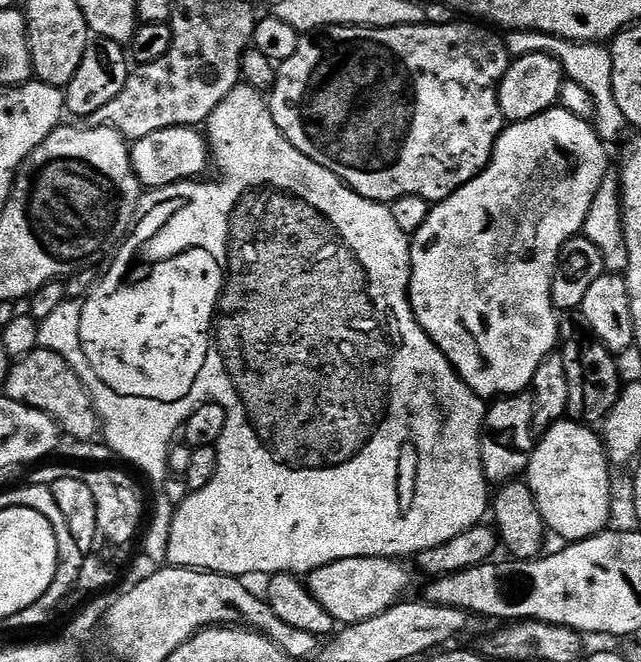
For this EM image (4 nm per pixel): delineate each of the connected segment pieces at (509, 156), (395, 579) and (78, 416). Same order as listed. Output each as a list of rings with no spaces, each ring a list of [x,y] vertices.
[[[562,107],[548,108],[542,114],[538,114],[529,120],[518,120],[509,123],[504,131],[500,133],[500,137],[496,139],[496,145],[492,151],[492,160],[486,167],[476,175],[470,182],[466,182],[466,186],[462,186],[454,194],[450,194],[446,199],[431,205],[426,222],[422,222],[422,226],[411,237],[410,243],[412,246],[412,277],[408,283],[408,300],[412,303],[412,312],[416,315],[416,321],[422,326],[422,330],[426,330],[426,334],[433,340],[434,343],[440,347],[442,354],[448,361],[452,363],[452,368],[459,374],[460,379],[471,388],[475,396],[481,398],[499,398],[501,396],[515,396],[523,393],[525,390],[532,388],[532,379],[538,370],[538,366],[542,366],[542,362],[547,356],[553,355],[554,349],[558,344],[558,309],[552,305],[552,279],[554,278],[554,270],[556,263],[560,257],[562,246],[567,240],[572,239],[574,236],[581,235],[584,223],[586,222],[586,214],[590,210],[590,206],[594,202],[594,198],[598,194],[598,190],[602,186],[605,176],[609,175],[610,168],[608,168],[608,149],[603,140],[595,130],[595,127],[589,121],[578,118],[574,114],[570,114]]]
[[[386,556],[342,558],[307,573],[306,583],[310,594],[322,602],[324,609],[336,619],[337,625],[357,624],[382,614],[405,599],[404,591],[411,586],[412,576],[400,564],[403,563],[399,559]]]
[[[38,346],[30,354],[19,357],[8,369],[2,392],[14,402],[22,402],[31,408],[42,410],[56,421],[61,433],[73,440],[96,440],[101,431],[100,418],[96,415],[96,407],[92,404],[88,387],[80,381],[76,371],[49,348]]]

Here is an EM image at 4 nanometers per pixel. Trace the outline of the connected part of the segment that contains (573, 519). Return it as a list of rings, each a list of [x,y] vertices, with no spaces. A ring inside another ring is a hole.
[[[567,418],[559,420],[554,426],[550,426],[548,431],[543,433],[536,441],[536,449],[532,451],[532,457],[528,463],[528,471],[526,473],[526,483],[530,486],[530,490],[534,494],[534,498],[538,502],[538,510],[544,519],[544,527],[549,533],[552,532],[556,536],[561,536],[561,541],[575,542],[577,540],[585,540],[591,536],[596,536],[599,532],[605,531],[609,527],[608,519],[612,516],[612,472],[608,453],[604,447],[604,441],[599,435],[596,436],[591,427],[587,424],[575,424]]]

